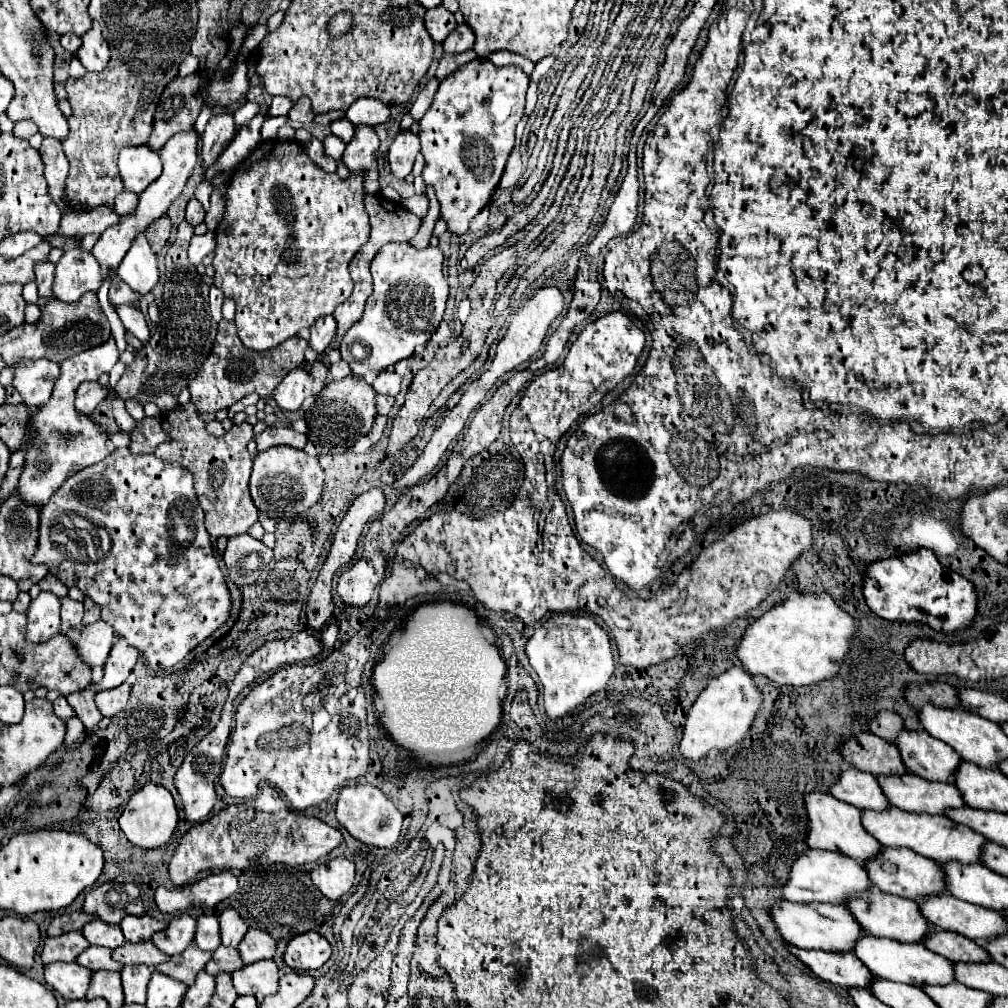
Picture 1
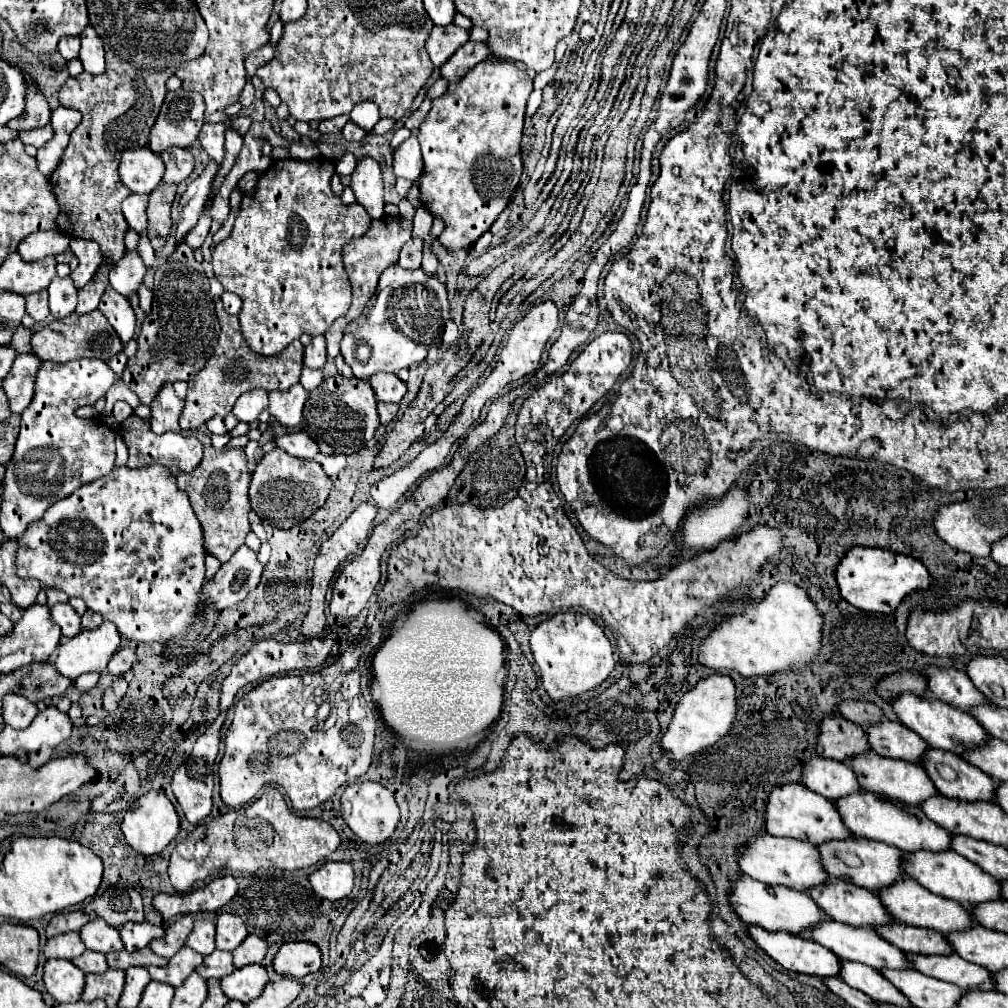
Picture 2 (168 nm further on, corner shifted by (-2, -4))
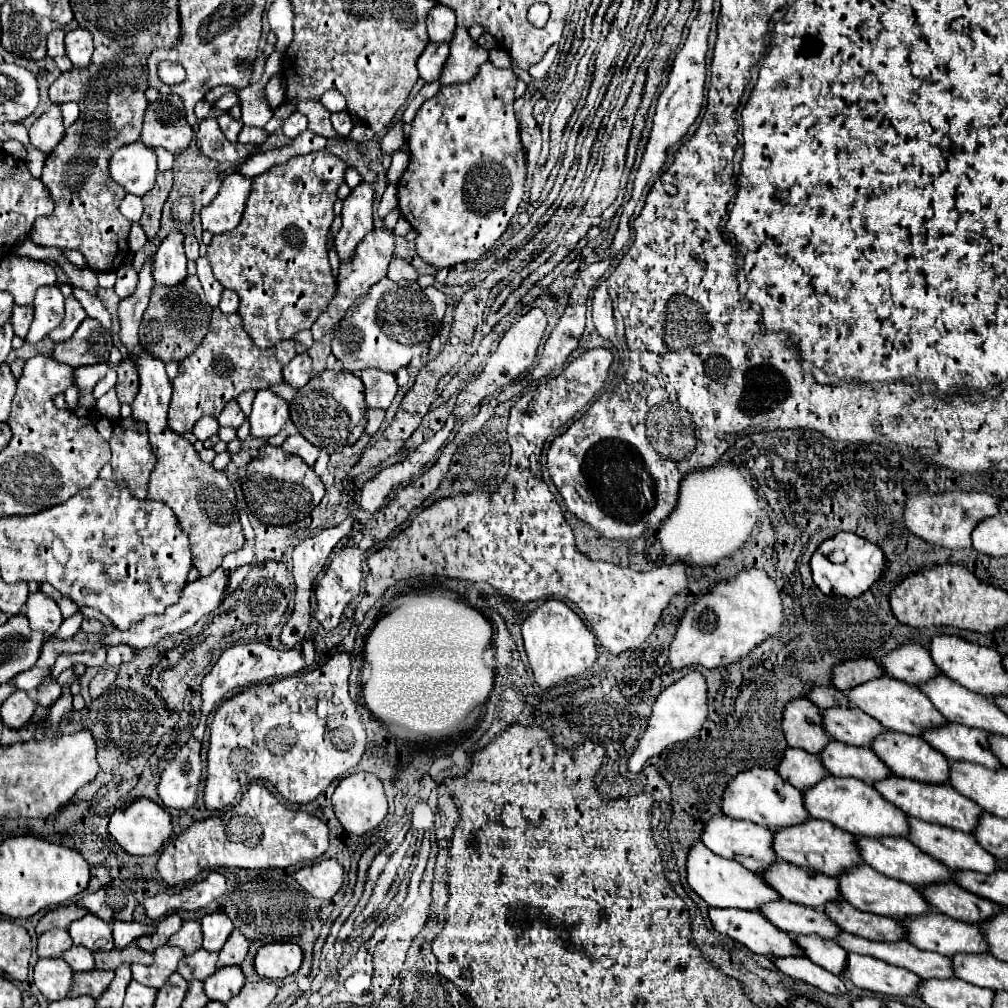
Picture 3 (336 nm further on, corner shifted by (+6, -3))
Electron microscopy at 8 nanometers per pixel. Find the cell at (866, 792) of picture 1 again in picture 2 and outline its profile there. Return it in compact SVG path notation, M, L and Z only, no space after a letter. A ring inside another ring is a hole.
M812 758L812 762L804 766L802 782L810 790L834 802L838 802L848 794L862 792L854 770L844 762L836 762L828 758L816 758L816 760Z

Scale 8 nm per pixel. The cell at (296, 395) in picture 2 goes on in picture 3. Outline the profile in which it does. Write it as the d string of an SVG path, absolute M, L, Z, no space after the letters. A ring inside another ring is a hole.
M258 391L252 403L252 413L248 415L250 435L256 439L272 437L284 429L290 421L288 403L274 395L272 391Z

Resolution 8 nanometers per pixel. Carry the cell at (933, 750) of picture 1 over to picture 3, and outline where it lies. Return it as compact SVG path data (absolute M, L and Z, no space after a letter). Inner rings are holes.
M828 707L820 711L822 729L836 741L844 741L848 745L870 747L872 737L884 733L886 729L872 721L864 711L856 707Z

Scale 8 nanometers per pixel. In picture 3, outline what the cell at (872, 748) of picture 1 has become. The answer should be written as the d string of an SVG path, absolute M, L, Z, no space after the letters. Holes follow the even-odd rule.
M800 697L786 703L782 713L782 731L790 747L802 747L808 753L820 753L822 745L832 737L826 737L820 729L820 709L812 701Z

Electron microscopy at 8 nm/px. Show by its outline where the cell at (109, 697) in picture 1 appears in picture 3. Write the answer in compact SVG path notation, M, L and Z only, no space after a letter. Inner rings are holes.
M114 669L98 671L98 675L90 681L90 695L92 695L92 699L100 697L114 681L116 681L116 671Z

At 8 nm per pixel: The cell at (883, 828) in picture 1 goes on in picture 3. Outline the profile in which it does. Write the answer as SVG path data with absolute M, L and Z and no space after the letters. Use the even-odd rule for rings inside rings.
M828 775L818 785L812 785L802 791L804 809L814 819L826 819L834 823L838 829L844 829L856 837L904 837L904 813L896 809L892 803L884 801L880 793L872 785L864 781L856 781L852 777L836 777Z

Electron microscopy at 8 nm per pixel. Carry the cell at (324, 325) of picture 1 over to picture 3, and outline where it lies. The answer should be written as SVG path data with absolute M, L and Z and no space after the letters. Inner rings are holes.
M302 353L302 355L296 355L284 369L282 369L282 375L284 375L284 383L290 385L292 389L300 389L308 383L308 379L314 377L312 373L312 359Z

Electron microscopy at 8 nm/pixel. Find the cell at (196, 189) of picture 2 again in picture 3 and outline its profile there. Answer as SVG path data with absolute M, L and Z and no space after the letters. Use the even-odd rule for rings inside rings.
M174 231L168 235L156 251L154 257L154 279L164 287L176 287L188 277L186 255L184 255L184 235Z

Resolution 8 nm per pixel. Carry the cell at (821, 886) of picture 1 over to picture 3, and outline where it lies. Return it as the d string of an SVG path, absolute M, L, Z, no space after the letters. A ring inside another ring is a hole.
M716 813L712 815L704 827L702 827L702 835L700 841L714 851L720 857L728 857L738 861L742 867L746 867L748 871L760 873L764 871L768 865L772 865L776 861L774 853L772 853L772 831L764 829L752 821L744 821L744 819L732 819L724 813Z

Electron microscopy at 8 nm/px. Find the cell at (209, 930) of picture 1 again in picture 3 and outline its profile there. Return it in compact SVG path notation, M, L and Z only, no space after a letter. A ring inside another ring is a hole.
M184 921L182 927L170 937L168 945L180 947L186 955L196 953L202 945L200 945L202 937L200 937L200 923L198 921Z

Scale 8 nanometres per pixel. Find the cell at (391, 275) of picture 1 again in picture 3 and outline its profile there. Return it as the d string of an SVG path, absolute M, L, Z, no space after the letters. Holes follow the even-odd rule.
M384 277L372 285L372 289L356 301L338 323L332 339L332 355L352 373L370 367L394 373L398 367L410 365L414 357L420 357L428 349L432 337L440 331L444 311L446 297L436 287L422 289L418 283L390 281Z

